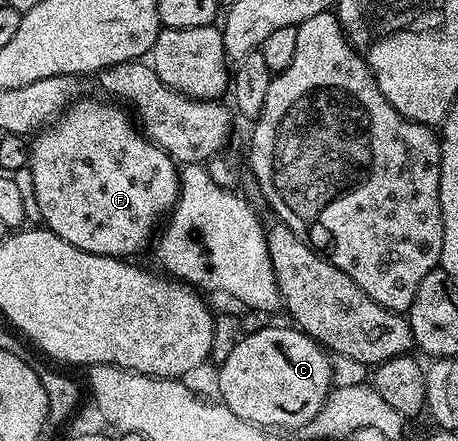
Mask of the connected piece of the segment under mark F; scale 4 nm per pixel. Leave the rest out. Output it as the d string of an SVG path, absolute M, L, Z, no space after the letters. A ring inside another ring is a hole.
M84 98L81 102L79 100L73 101L52 125L44 127L31 139L26 168L32 174L34 180L34 196L40 213L39 221L47 229L52 230L58 236L62 236L62 240L66 240L66 244L74 244L74 248L82 248L82 252L90 252L98 256L110 256L111 258L124 258L125 256L132 256L128 254L138 253L148 241L150 241L149 243L153 241L162 219L175 206L180 195L180 170L177 162L168 153L162 148L158 148L150 139L144 137L130 114L130 119L128 119L128 114L124 111L127 109L123 105L112 100L104 101L108 102L99 102L96 98Z

